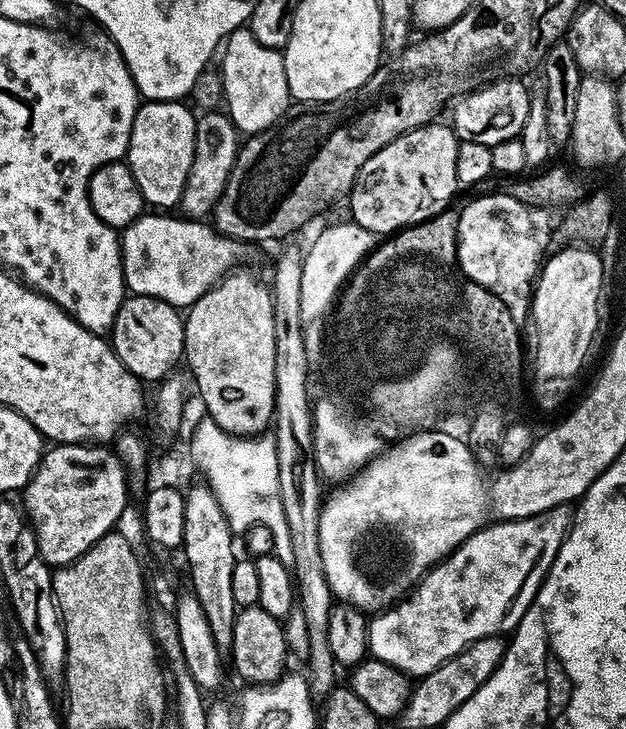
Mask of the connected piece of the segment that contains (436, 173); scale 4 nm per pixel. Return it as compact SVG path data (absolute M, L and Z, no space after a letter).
M440 123L424 124L421 128L415 128L394 138L360 167L356 181L352 183L352 190L346 196L348 208L352 211L350 214L352 222L374 232L377 237L384 238L410 224L420 224L423 220L432 219L435 213L443 212L453 203L452 195L458 191L456 171L460 140L447 123L446 125Z

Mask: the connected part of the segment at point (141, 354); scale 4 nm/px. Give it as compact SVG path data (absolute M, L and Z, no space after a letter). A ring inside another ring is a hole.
M129 295L122 302L116 315L116 321L110 333L110 343L117 358L126 366L126 370L130 370L141 382L160 380L176 363L184 360L184 316L174 305L167 304L164 300L153 296Z

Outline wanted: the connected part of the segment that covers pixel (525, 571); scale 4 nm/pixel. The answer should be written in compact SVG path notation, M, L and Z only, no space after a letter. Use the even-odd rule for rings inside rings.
M559 504L545 512L521 520L502 520L466 537L395 604L377 611L368 621L368 649L375 659L388 663L409 678L421 678L447 660L455 658L465 647L478 639L508 634L526 614L536 589L544 583L548 567L554 562L568 530L572 526L573 509Z

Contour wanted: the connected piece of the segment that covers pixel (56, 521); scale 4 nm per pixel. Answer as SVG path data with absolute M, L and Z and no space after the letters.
M96 442L87 444L56 444L49 447L36 467L30 483L22 489L22 507L36 530L40 553L49 566L63 566L74 562L90 546L94 546L107 532L113 531L128 504L130 489L128 474L113 449Z

